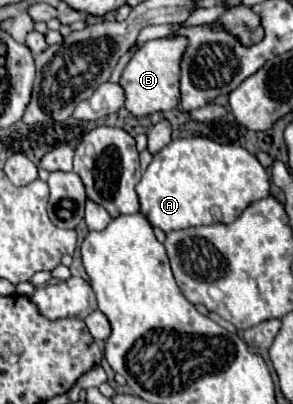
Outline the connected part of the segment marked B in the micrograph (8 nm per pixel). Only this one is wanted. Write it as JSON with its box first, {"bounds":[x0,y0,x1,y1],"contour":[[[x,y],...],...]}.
{"bounds":[119,35,189,117],"contour":[[[183,35],[151,39],[135,53],[135,57],[129,61],[119,81],[125,89],[125,107],[133,115],[143,117],[143,115],[151,115],[157,111],[171,111],[179,105],[181,59],[187,49],[187,43],[189,43],[187,37]]]}

